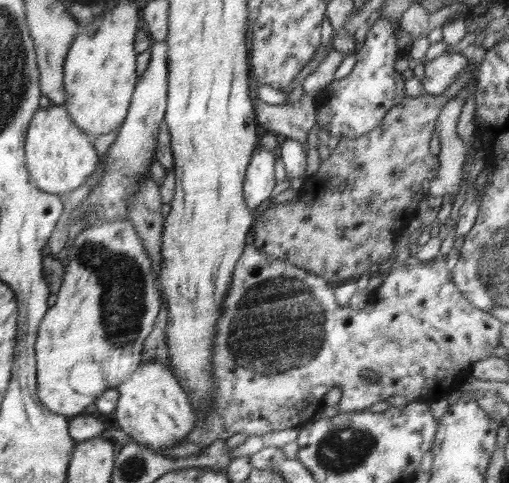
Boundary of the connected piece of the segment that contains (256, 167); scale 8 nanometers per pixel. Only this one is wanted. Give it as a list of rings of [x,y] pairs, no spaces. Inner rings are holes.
[[[265,148],[256,149],[247,166],[243,194],[248,208],[254,212],[275,186],[275,155]]]

